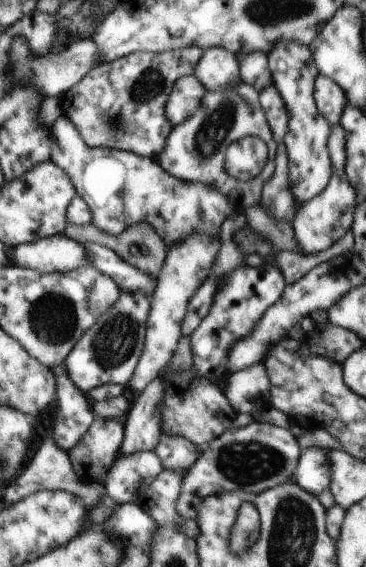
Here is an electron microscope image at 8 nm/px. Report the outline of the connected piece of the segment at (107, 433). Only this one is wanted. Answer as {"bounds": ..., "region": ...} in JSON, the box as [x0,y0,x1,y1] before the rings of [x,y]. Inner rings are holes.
{"bounds":[68,417,124,484],"region":[[[96,417],[87,433],[74,445],[68,455],[79,469],[79,475],[91,477],[80,480],[87,484],[104,483],[104,477],[114,464],[124,438],[124,424],[115,418]],[[89,463],[89,467],[87,467]]]}

